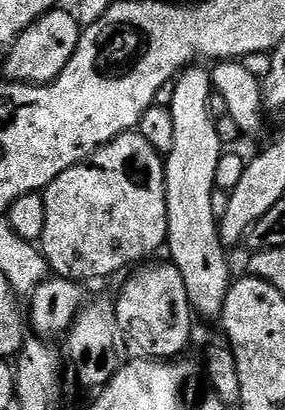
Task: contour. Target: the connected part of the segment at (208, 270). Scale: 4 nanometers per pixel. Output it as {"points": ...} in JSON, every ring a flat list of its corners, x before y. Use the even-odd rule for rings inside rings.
{"points":[[187,68,176,79,176,94,169,109,172,112,172,124,176,124,176,137,170,154,165,155,166,164,166,211,168,212,168,232,166,240,169,261,177,268,187,286,188,300,193,307,193,313,206,318,217,319,224,308,226,292,232,285,230,266,226,263,224,243,220,233,220,218,214,214,214,194,216,195,216,164,220,164,220,156,224,147,220,136,216,136,215,118,208,116,208,96,212,89,212,74,207,70]]}

